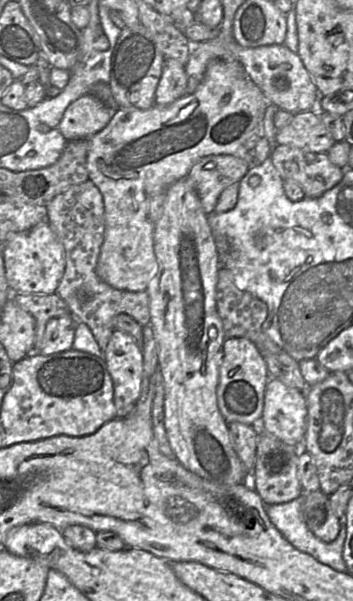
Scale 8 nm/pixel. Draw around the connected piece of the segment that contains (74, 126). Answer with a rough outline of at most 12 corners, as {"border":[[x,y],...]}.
{"border":[[85,94],[67,107],[59,131],[89,139],[114,113]]}

